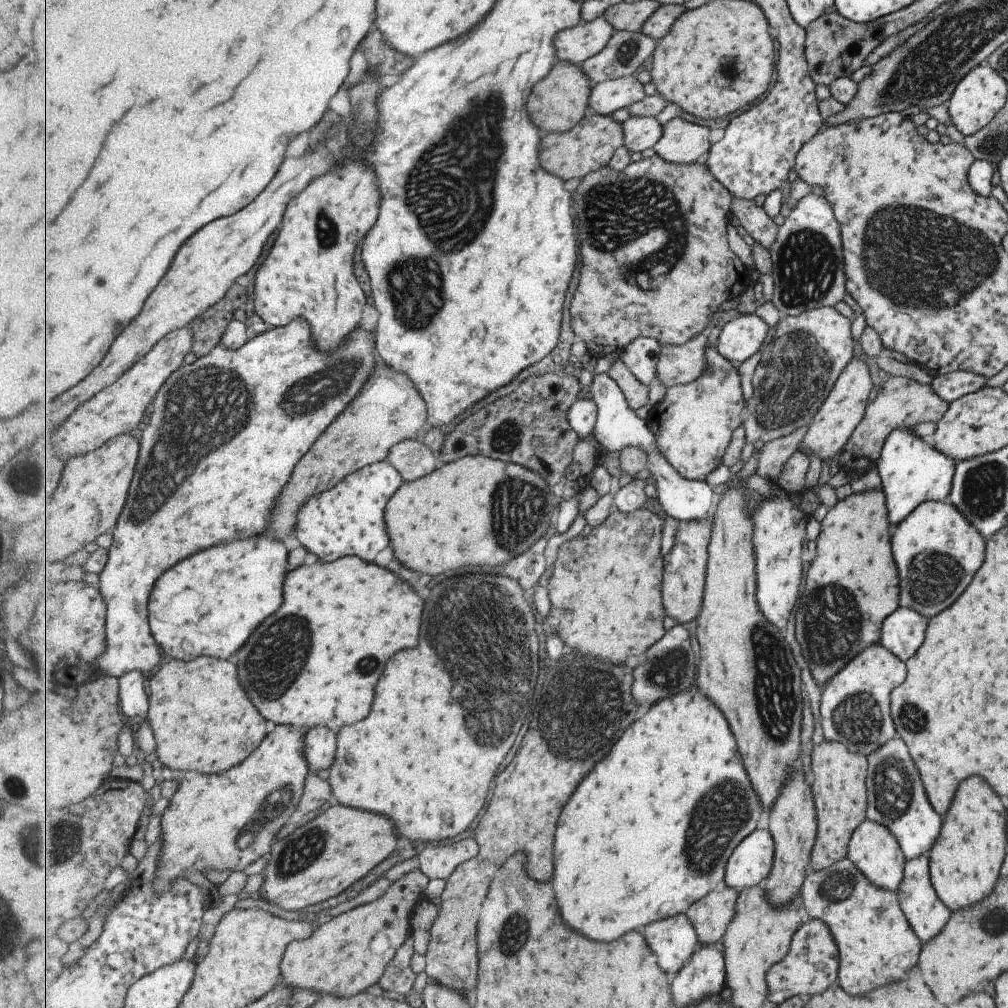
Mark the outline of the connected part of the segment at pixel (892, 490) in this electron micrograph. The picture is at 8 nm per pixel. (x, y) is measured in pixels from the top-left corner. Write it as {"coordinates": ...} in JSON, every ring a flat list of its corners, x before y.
{"coordinates":[[912,427,895,428,885,438,874,466,881,478,880,492,884,495,886,520,891,527,902,522,923,502,945,502,954,474,955,463,924,443,912,432]]}

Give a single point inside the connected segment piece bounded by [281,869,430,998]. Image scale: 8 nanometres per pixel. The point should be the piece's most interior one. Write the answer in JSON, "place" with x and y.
{"place":[350,953]}

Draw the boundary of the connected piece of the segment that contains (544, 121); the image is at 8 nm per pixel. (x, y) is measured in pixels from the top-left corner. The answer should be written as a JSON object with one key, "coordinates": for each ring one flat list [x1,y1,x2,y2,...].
{"coordinates":[[559,62,555,70,547,76,531,96,529,108,544,133,561,133,578,126,589,114,591,94,594,91,592,81,580,65,571,62]]}

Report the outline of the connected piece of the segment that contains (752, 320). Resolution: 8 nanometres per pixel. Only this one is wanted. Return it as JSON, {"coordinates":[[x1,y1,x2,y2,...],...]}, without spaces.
{"coordinates":[[756,313,740,315,724,324,718,336,718,350,739,365,759,353,772,333,773,328]]}

